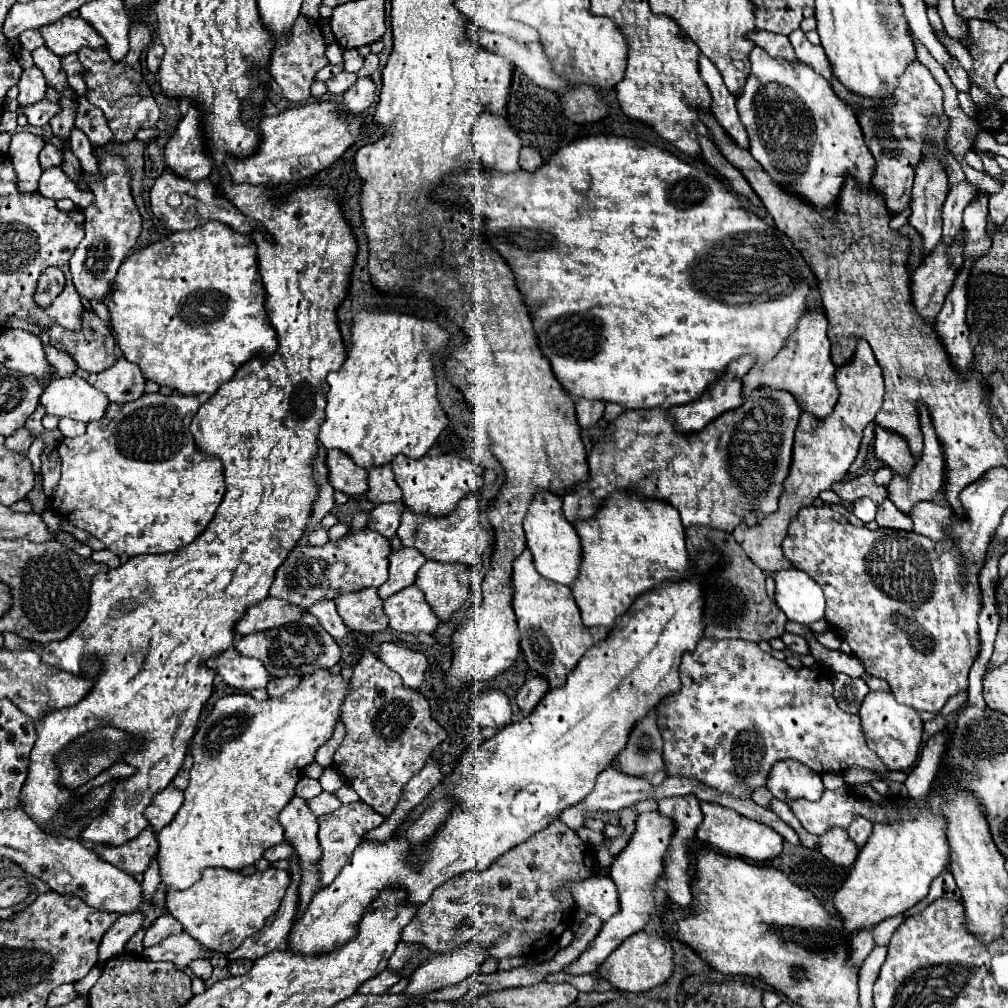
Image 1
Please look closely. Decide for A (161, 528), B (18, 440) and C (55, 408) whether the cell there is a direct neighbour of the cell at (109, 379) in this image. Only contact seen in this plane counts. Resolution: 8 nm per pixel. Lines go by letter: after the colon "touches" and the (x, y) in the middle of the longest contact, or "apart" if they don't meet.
A: touches (127, 401)
B: apart
C: touches (103, 392)

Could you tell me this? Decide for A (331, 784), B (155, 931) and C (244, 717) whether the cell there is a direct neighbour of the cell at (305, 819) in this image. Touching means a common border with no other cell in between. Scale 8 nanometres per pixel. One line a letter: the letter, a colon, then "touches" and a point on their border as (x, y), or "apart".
A: apart
B: apart
C: touches (280, 814)

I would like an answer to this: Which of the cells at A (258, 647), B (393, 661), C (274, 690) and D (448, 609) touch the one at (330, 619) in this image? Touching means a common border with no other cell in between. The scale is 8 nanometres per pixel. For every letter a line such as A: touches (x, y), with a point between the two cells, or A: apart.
A: touches (320, 624)
B: apart
C: apart
D: apart

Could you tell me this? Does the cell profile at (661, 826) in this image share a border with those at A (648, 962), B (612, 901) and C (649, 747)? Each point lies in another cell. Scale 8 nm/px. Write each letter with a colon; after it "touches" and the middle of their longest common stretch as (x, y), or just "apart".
A: touches (616, 947)
B: touches (618, 898)
C: apart

